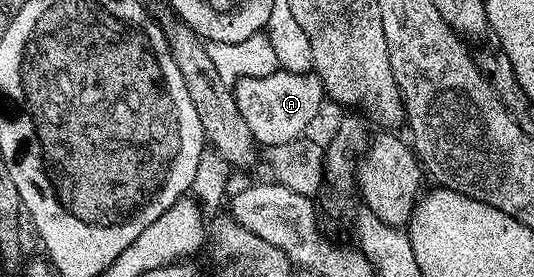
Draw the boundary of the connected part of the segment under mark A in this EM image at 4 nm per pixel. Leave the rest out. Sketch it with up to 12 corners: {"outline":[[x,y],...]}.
{"outline":[[316,73],[235,83],[261,147],[297,141],[326,102]]}

